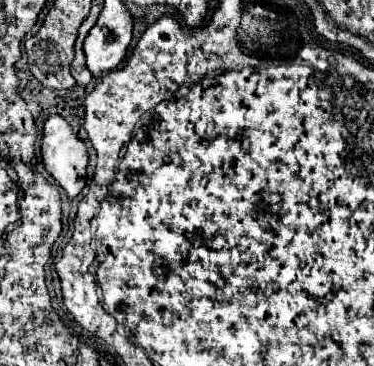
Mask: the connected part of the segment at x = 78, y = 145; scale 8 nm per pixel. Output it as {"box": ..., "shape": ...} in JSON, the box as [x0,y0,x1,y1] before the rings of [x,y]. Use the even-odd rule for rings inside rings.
{"box":[42,116,88,198],"shape":[[[50,116],[44,124],[44,138],[42,138],[42,162],[50,176],[64,188],[68,198],[76,198],[84,184],[86,184],[86,166],[88,166],[88,152],[86,146],[78,140],[72,132],[70,124],[62,116]]]}

